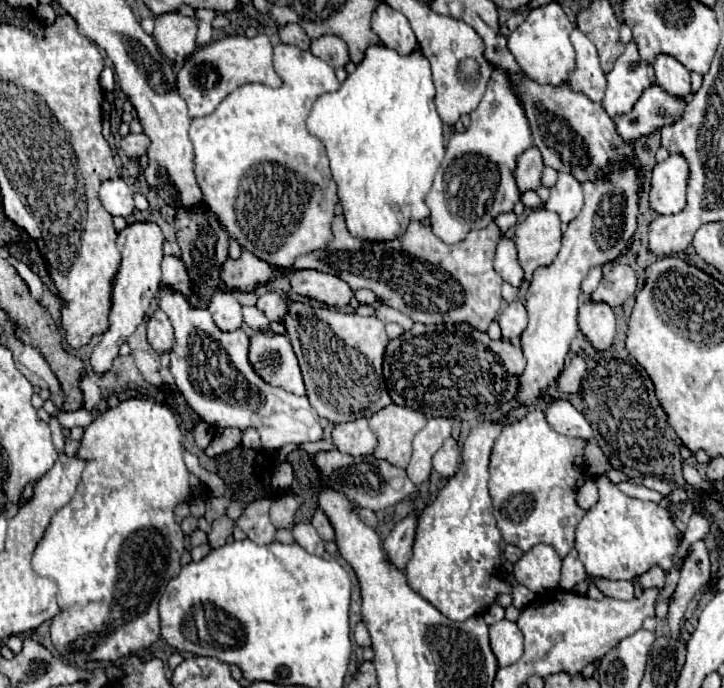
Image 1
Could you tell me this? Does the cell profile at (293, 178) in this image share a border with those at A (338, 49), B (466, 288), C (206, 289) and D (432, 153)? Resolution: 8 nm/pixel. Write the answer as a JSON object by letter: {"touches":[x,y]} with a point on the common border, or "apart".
{"A":{"touches":[321,59]},"B":{"touches":[321,247]},"C":{"touches":[218,219]},"D":{"touches":[322,143]}}

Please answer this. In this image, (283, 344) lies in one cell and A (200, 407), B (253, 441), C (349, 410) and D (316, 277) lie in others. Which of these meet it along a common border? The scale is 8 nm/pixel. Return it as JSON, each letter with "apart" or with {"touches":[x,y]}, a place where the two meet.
{"A":{"touches":[262,377]},"B":"apart","C":{"touches":[298,363]},"D":"apart"}

